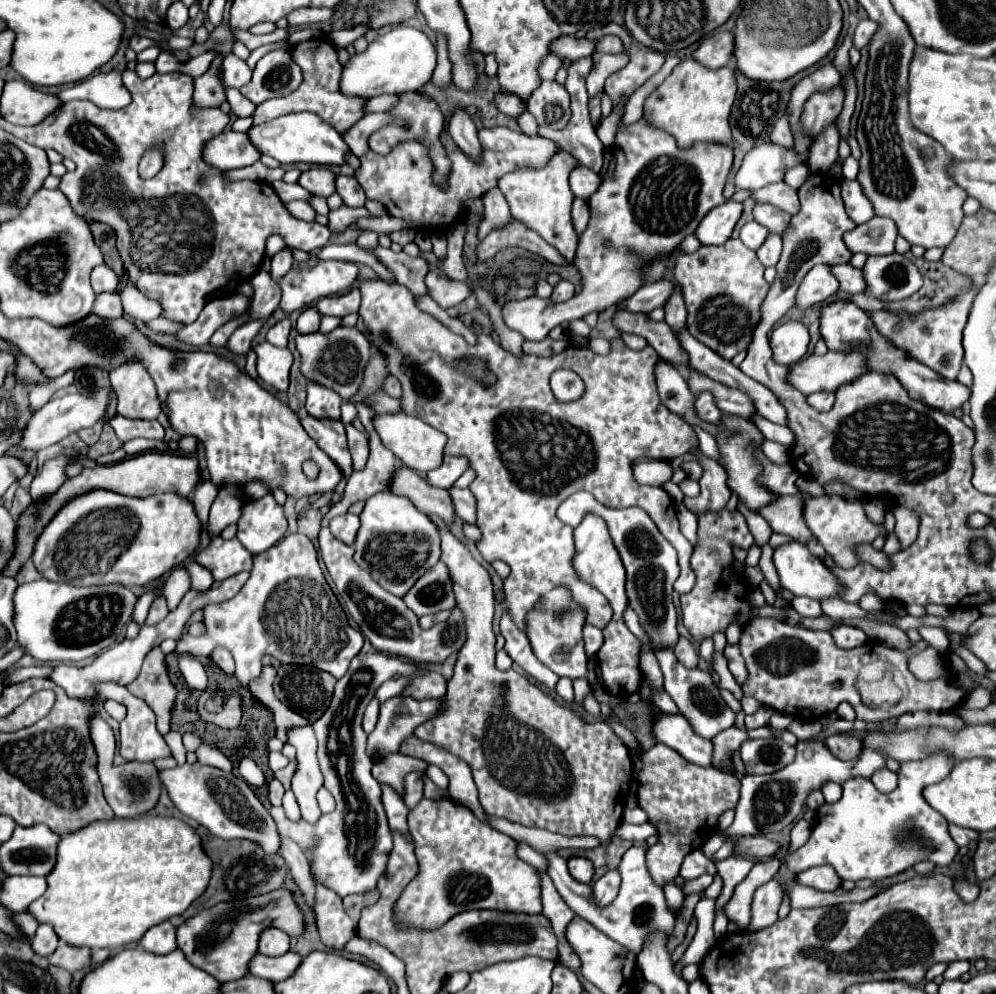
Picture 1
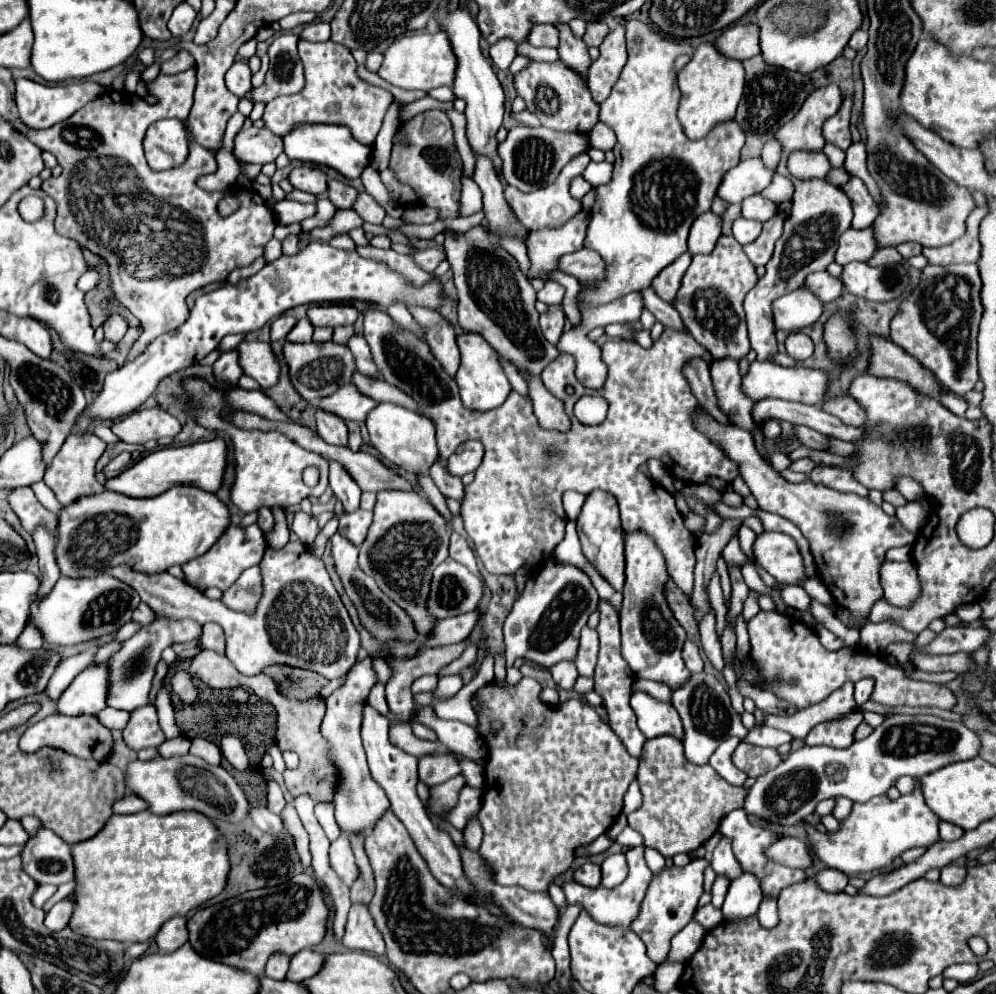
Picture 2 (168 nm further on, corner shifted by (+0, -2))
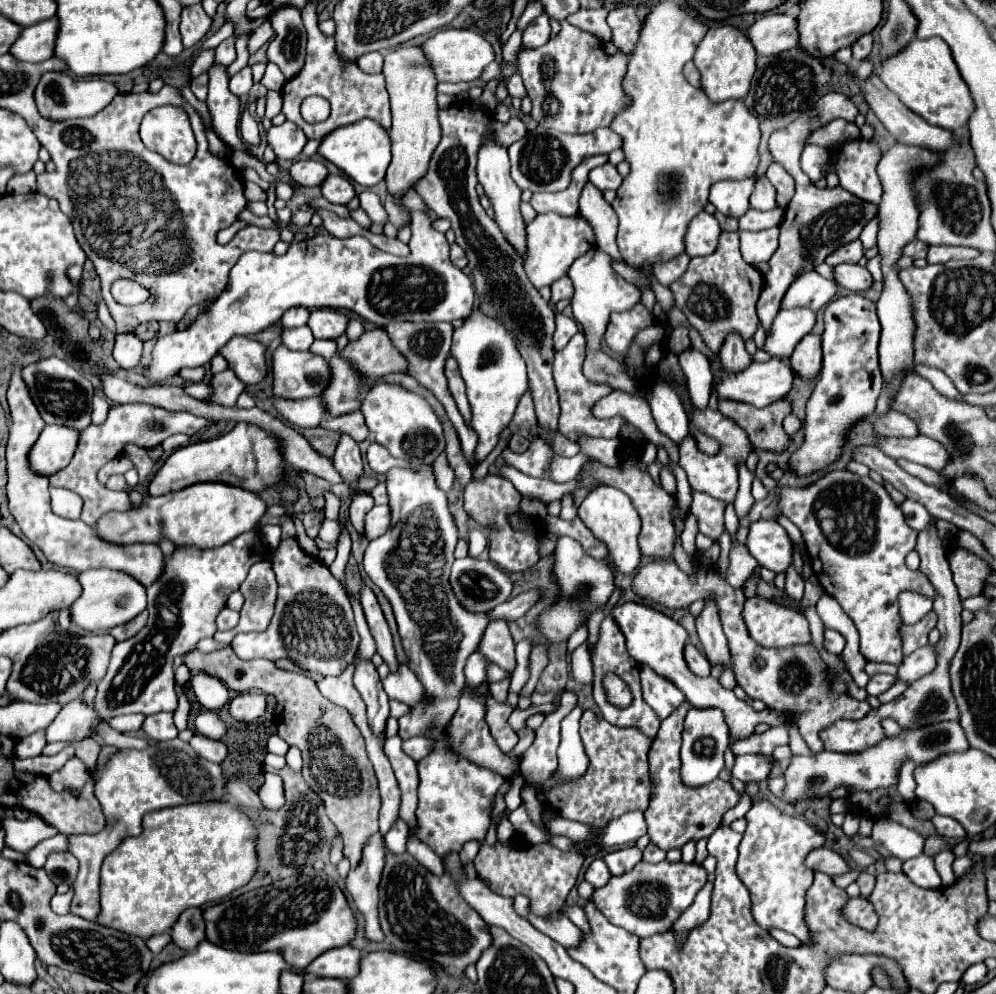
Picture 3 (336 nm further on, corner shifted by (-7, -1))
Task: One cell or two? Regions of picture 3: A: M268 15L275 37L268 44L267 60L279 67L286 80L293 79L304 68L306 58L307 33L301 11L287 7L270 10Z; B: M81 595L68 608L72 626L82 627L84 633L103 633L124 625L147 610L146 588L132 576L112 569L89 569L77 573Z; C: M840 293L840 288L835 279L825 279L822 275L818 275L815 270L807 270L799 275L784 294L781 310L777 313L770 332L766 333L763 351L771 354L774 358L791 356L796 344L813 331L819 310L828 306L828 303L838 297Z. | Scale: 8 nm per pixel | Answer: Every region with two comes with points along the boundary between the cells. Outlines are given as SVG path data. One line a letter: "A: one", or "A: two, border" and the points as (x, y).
A: one
B: one
C: two, border (781, 309), (807, 306), (817, 313)

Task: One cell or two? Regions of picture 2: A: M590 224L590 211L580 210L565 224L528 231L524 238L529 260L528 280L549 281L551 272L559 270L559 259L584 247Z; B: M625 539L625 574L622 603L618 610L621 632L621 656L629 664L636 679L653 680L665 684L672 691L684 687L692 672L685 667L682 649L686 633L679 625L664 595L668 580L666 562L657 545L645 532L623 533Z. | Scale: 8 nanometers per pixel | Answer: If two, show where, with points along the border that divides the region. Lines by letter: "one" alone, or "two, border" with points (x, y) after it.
A: one
B: one

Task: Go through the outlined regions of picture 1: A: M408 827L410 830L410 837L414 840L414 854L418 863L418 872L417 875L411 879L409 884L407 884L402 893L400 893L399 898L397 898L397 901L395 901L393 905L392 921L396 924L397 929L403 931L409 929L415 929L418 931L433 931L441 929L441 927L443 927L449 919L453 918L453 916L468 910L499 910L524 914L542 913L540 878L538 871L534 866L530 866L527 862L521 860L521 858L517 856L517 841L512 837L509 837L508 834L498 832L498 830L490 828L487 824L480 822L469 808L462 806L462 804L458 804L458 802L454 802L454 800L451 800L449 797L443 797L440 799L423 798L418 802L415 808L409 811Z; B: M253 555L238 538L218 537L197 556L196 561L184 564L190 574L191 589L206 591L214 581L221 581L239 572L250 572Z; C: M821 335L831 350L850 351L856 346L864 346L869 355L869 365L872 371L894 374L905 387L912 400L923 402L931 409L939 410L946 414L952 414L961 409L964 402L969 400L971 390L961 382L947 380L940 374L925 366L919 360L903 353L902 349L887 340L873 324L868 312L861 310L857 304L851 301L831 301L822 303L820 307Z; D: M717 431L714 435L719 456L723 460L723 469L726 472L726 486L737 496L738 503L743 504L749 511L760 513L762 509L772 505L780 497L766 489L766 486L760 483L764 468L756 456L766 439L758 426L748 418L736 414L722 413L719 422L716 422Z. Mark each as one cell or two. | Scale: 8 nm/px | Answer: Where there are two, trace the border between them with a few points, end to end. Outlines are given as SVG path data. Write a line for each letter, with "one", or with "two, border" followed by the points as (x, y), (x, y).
A: one
B: two, border (195, 561), (204, 565), (214, 580)
C: one
D: one

